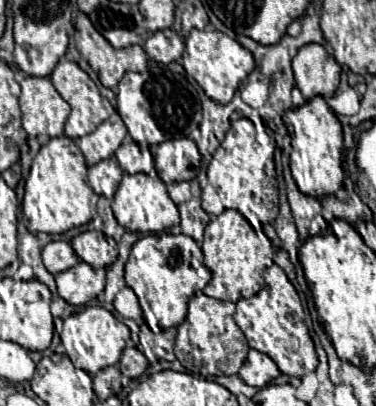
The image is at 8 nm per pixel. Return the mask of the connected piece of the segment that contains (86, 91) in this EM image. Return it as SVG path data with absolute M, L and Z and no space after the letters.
M62 59L62 61L56 65L54 73L50 75L50 81L52 81L52 85L56 87L56 91L62 95L62 99L72 107L72 113L70 113L70 117L68 117L68 121L66 121L66 129L64 129L64 133L66 133L68 137L72 137L72 139L92 133L102 121L106 121L108 117L116 112L110 102L100 95L96 83L88 77L88 73L82 71L82 69L80 69L76 63L72 63L72 61Z

